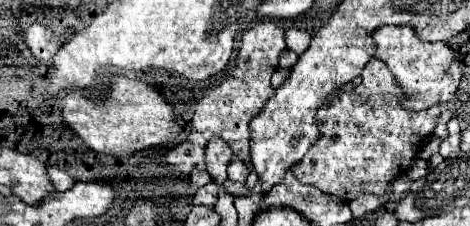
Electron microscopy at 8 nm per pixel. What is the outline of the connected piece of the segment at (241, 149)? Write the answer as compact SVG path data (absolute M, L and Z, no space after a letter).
M272 21L256 23L252 29L248 29L242 35L240 51L236 57L236 67L230 71L226 81L222 81L218 87L210 87L204 91L202 99L196 105L194 121L190 121L190 133L186 141L174 145L166 153L166 163L172 165L168 175L190 175L192 167L204 169L204 149L208 141L218 135L222 137L232 151L246 163L248 161L248 141L250 141L250 121L254 115L262 111L266 101L274 95L274 89L270 85L270 77L278 67L278 59L287 46L285 31Z

